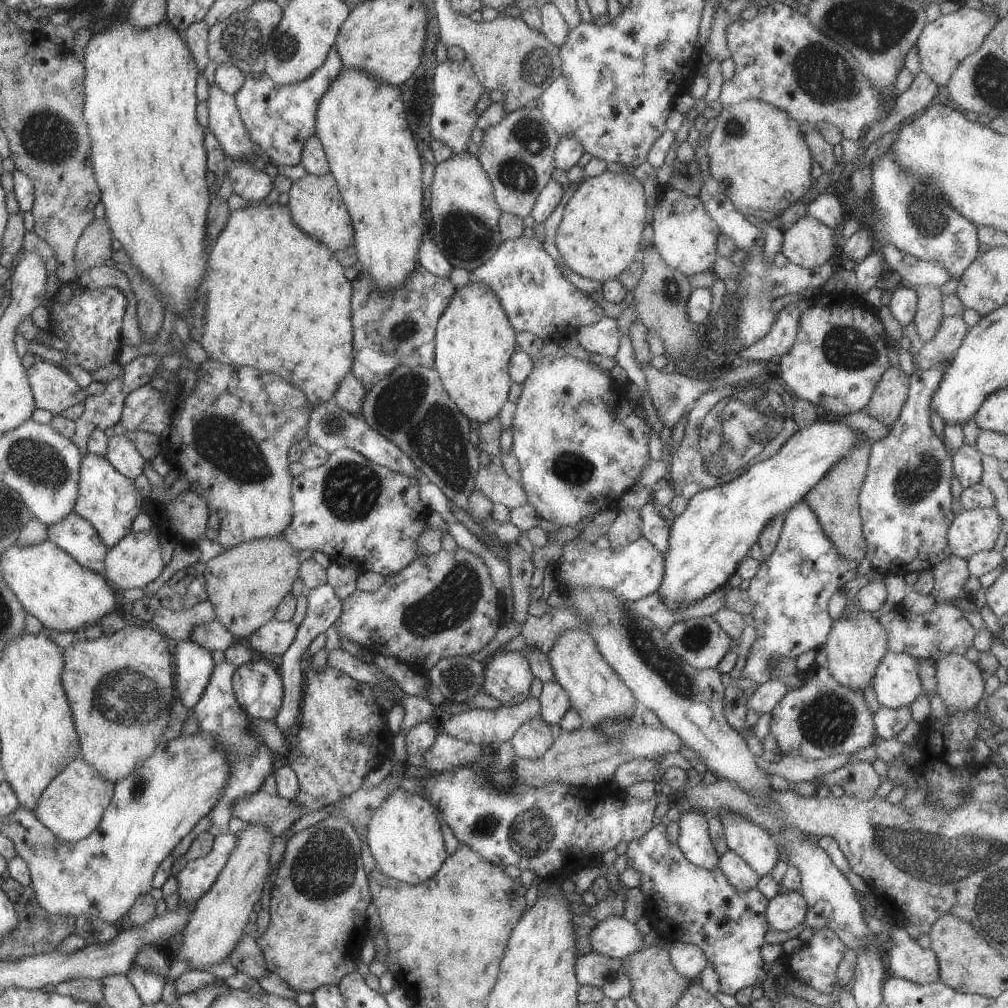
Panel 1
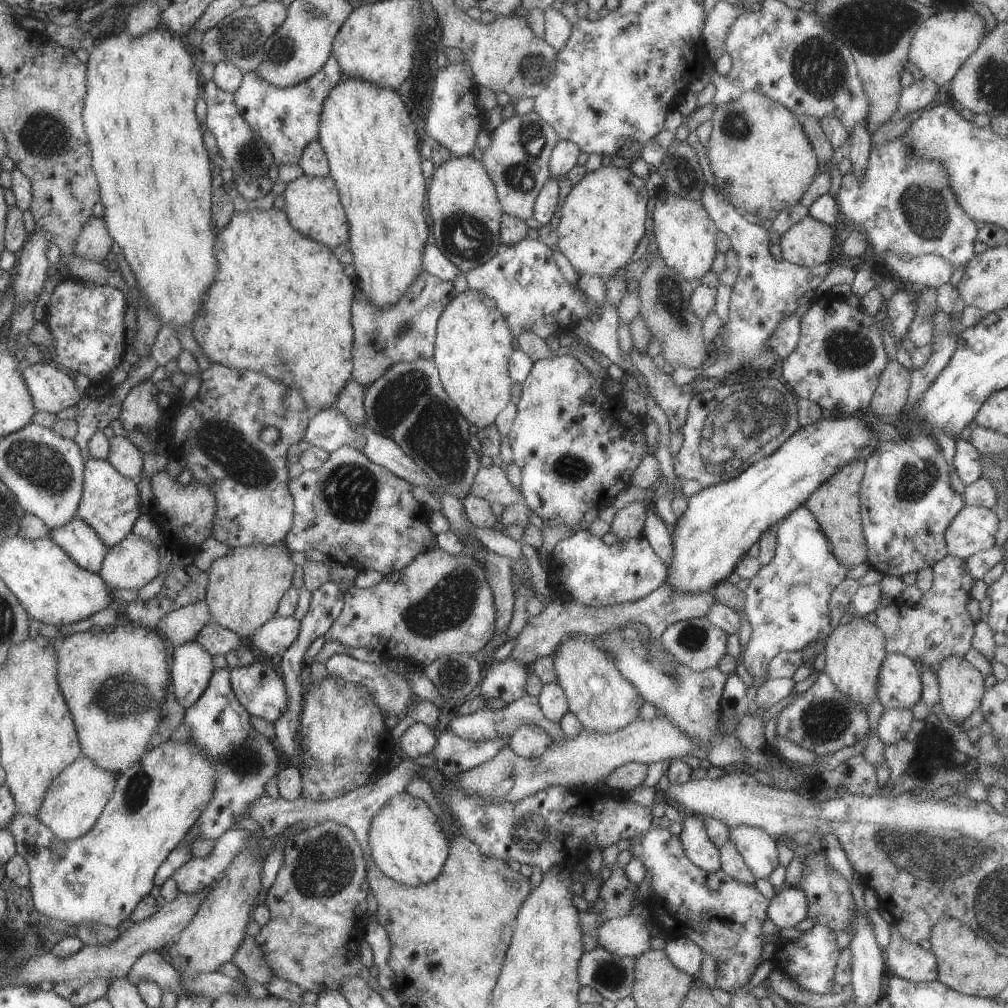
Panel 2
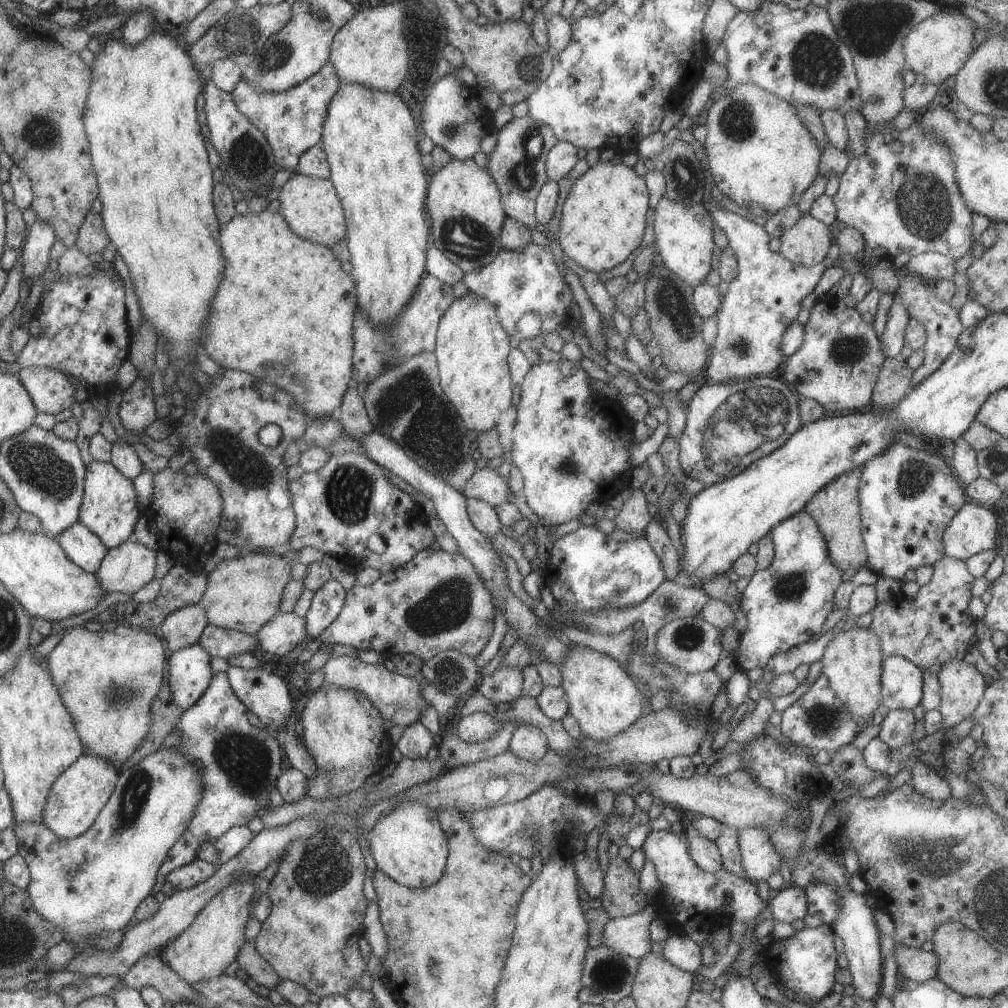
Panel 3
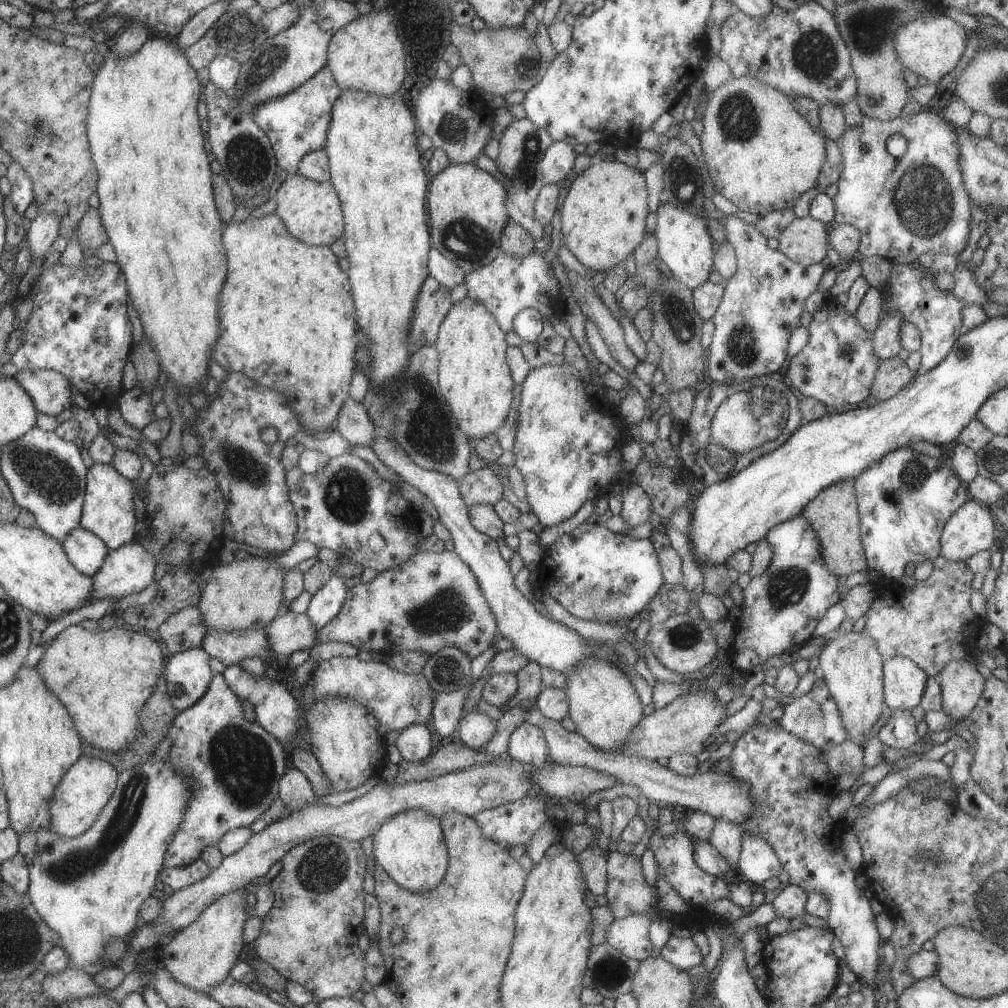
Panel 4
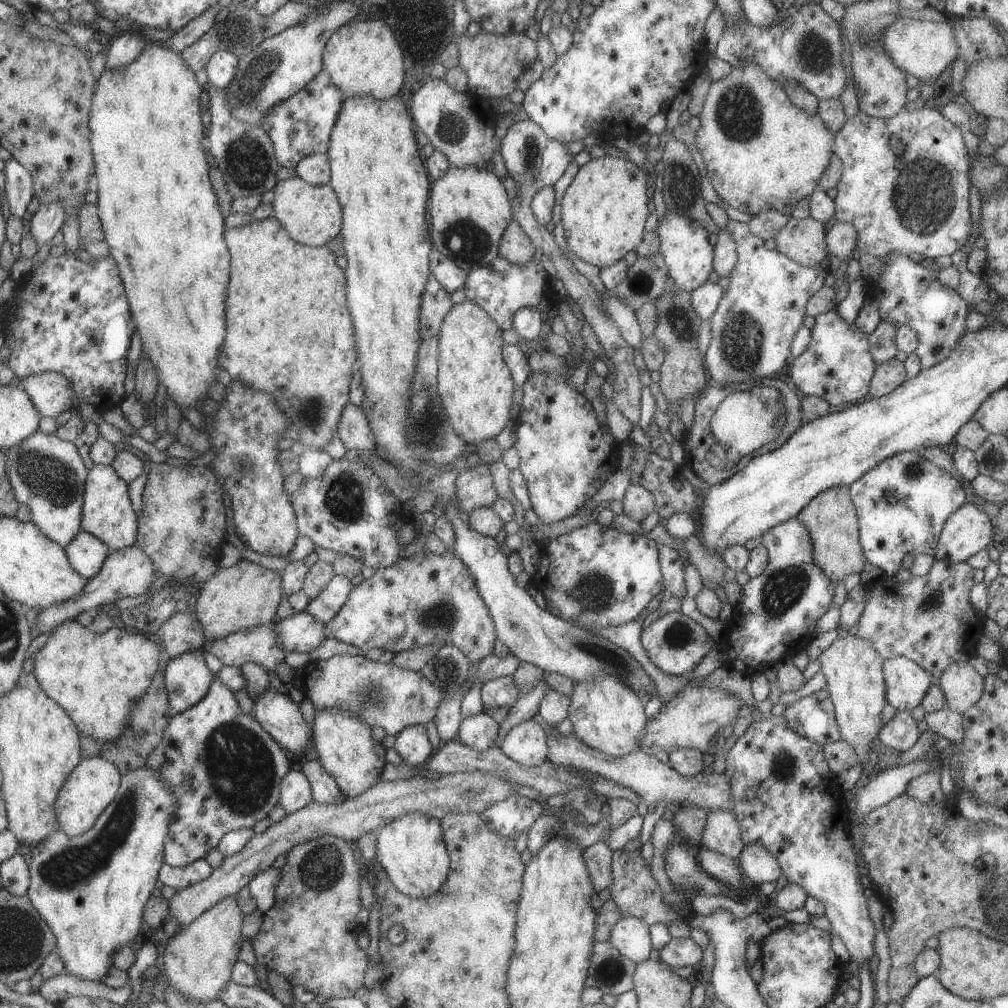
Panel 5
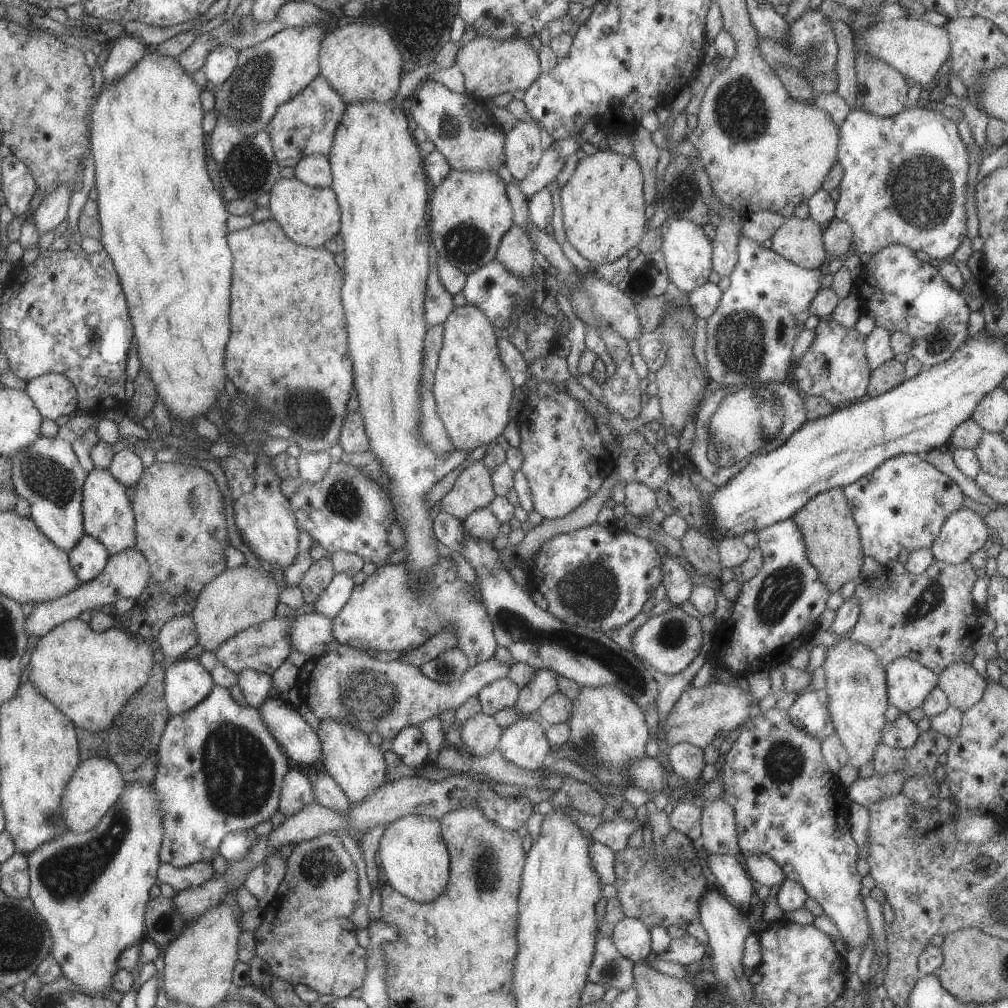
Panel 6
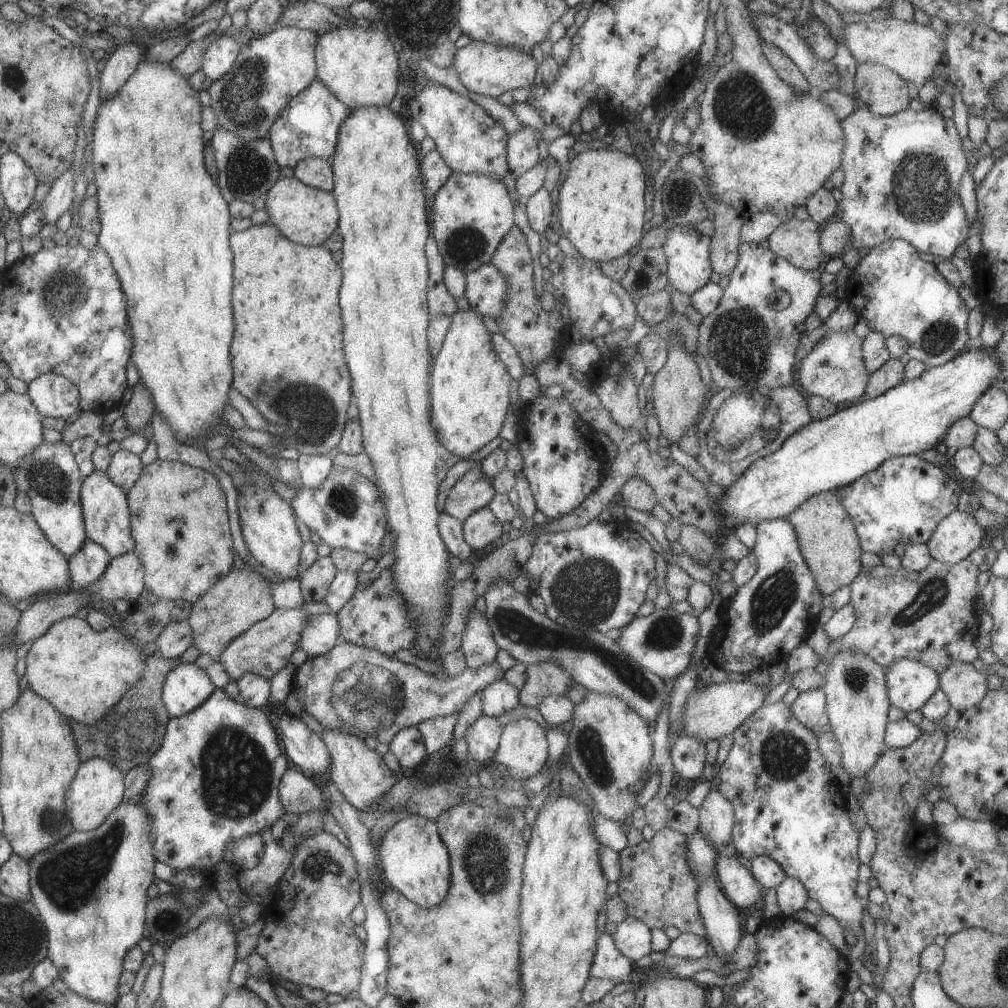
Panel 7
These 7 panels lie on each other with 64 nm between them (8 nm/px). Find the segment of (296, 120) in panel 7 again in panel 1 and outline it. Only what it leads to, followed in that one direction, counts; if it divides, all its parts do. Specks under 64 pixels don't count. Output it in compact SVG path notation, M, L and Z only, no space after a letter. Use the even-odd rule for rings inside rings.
M335 45L326 54L323 64L301 82L290 85L275 84L264 72L244 76L242 87L234 94L236 107L256 150L274 167L295 166L300 163L303 143L315 134L315 111L318 100L329 83L344 68Z

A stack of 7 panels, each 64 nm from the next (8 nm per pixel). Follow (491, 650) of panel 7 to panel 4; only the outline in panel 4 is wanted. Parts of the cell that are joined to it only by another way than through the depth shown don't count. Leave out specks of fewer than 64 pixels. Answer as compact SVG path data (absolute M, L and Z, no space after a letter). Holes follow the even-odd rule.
M419 549L414 558L407 559L395 568L378 572L369 582L360 582L348 588L339 612L316 632L316 640L317 643L347 642L355 646L361 655L373 650L382 657L403 651L415 651L429 656L433 634L441 634L447 647L457 647L472 659L489 646L496 632L493 613L477 579L459 555L454 550L435 553Z

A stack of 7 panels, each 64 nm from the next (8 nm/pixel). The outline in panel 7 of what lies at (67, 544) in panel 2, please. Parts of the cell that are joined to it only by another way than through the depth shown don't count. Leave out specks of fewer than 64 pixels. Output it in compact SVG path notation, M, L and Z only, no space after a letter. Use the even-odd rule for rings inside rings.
M85 539L79 550L68 558L68 571L71 577L72 590L88 587L103 574L107 568L110 556L105 549Z

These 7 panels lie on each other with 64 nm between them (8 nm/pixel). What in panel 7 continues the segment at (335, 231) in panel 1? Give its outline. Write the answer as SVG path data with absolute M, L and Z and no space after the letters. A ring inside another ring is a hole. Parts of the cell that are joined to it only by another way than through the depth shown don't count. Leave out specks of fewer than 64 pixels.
M280 176L265 195L264 208L268 214L267 220L274 224L285 238L294 243L306 247L322 245L338 228L336 200L331 191L307 186L294 176Z

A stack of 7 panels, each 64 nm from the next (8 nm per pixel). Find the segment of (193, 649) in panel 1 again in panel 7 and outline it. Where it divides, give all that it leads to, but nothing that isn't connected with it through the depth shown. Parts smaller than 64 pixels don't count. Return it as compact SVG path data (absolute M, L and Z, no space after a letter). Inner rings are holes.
M179 663L164 678L161 700L170 717L191 712L213 692L207 673L195 663Z

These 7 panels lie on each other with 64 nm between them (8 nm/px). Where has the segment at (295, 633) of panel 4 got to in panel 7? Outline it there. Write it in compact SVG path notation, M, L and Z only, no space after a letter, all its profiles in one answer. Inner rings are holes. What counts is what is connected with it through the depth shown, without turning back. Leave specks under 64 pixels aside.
M329 613L311 615L300 630L296 648L305 652L308 658L325 654L339 641L338 628L335 615Z

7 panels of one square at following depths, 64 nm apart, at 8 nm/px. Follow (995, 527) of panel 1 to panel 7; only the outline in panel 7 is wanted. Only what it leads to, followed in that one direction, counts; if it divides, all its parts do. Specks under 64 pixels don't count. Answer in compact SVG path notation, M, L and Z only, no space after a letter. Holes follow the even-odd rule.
M955 510L939 522L926 545L931 558L954 565L967 559L972 550L984 546L989 536L971 513Z

